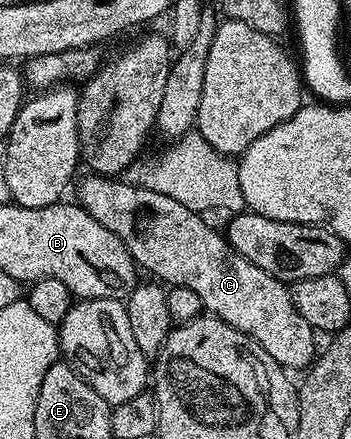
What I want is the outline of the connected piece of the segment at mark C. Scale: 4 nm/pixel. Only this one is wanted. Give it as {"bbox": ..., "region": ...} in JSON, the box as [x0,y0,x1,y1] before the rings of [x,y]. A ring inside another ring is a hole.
{"bbox":[77,175,317,371],"region":[[[86,175],[80,176],[79,181],[79,197],[77,197],[78,204],[83,206],[84,211],[89,215],[93,215],[93,219],[97,219],[97,223],[101,223],[101,227],[105,227],[109,231],[113,231],[113,235],[117,235],[117,239],[121,239],[121,243],[125,243],[125,247],[129,251],[129,255],[135,260],[136,266],[140,270],[143,269],[147,273],[152,273],[152,278],[158,279],[160,282],[166,283],[168,286],[174,287],[180,285],[181,287],[189,287],[189,291],[194,291],[201,299],[204,310],[212,317],[219,317],[225,323],[229,323],[237,331],[241,331],[247,337],[253,338],[257,344],[265,351],[269,351],[269,355],[273,355],[275,362],[288,371],[303,371],[314,362],[317,356],[317,345],[315,349],[315,337],[317,338],[316,330],[312,329],[309,323],[305,323],[305,319],[301,319],[301,311],[297,311],[297,307],[293,307],[293,299],[291,298],[290,288],[284,282],[279,281],[273,275],[269,275],[265,271],[261,271],[261,267],[257,267],[253,263],[249,263],[249,259],[241,256],[231,244],[227,242],[226,236],[222,232],[219,233],[213,226],[207,222],[206,216],[194,213],[189,207],[185,207],[185,203],[177,203],[177,199],[169,199],[169,195],[161,195],[161,191],[153,191],[147,189],[144,185],[123,181],[127,179],[116,179],[111,175]]]}

